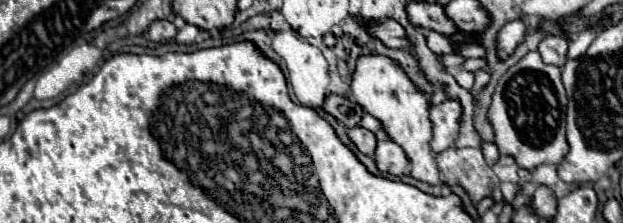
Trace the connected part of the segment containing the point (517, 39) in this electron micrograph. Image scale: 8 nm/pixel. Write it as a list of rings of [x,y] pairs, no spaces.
[[[527,19],[509,21],[499,29],[499,33],[497,33],[497,57],[499,57],[499,61],[505,61],[507,57],[511,57],[515,53],[517,45],[521,45],[525,41],[527,29],[529,29]]]

